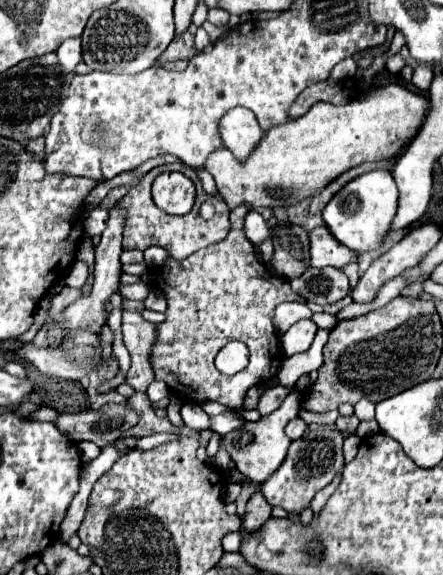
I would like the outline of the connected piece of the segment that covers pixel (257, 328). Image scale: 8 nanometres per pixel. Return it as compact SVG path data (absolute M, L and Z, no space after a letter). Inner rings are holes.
M240 204L230 212L230 222L232 228L228 232L228 236L204 250L194 252L192 256L184 258L184 260L174 260L172 256L166 258L166 262L158 268L156 272L156 286L164 292L168 308L166 308L166 320L156 324L156 342L152 346L150 352L150 364L154 370L156 380L162 380L168 384L170 392L186 402L186 404L204 404L204 402L218 402L224 404L232 410L242 408L242 400L248 392L248 388L270 380L278 374L280 362L282 362L282 352L280 352L280 340L276 336L276 330L272 326L272 316L274 316L274 308L280 302L306 302L304 298L300 298L292 288L290 282L286 278L278 278L268 264L260 262L256 256L256 248L254 244L246 238L244 234L244 218L250 212L248 204ZM230 340L240 340L248 346L250 350L250 364L234 374L234 376L226 376L220 374L214 366L214 358L218 354L218 350L230 342Z

